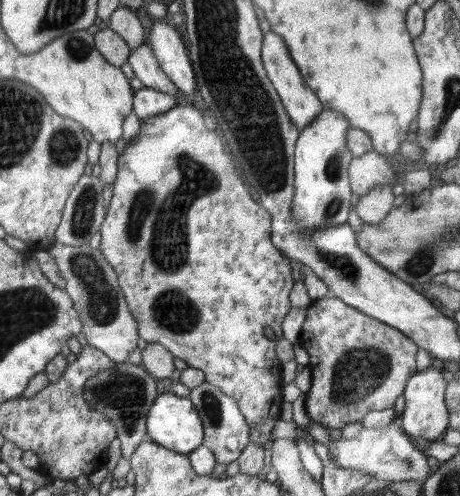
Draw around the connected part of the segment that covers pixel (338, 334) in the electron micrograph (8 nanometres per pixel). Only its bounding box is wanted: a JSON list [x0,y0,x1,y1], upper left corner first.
[299,295,418,431]

